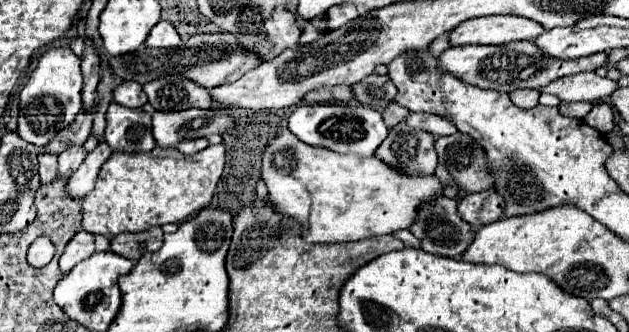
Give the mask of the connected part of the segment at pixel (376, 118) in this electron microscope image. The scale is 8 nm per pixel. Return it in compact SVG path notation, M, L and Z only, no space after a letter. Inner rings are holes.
M300 104L288 118L288 128L302 142L310 146L322 146L340 154L374 156L378 146L388 136L388 128L380 116L370 106L348 106L348 104Z

